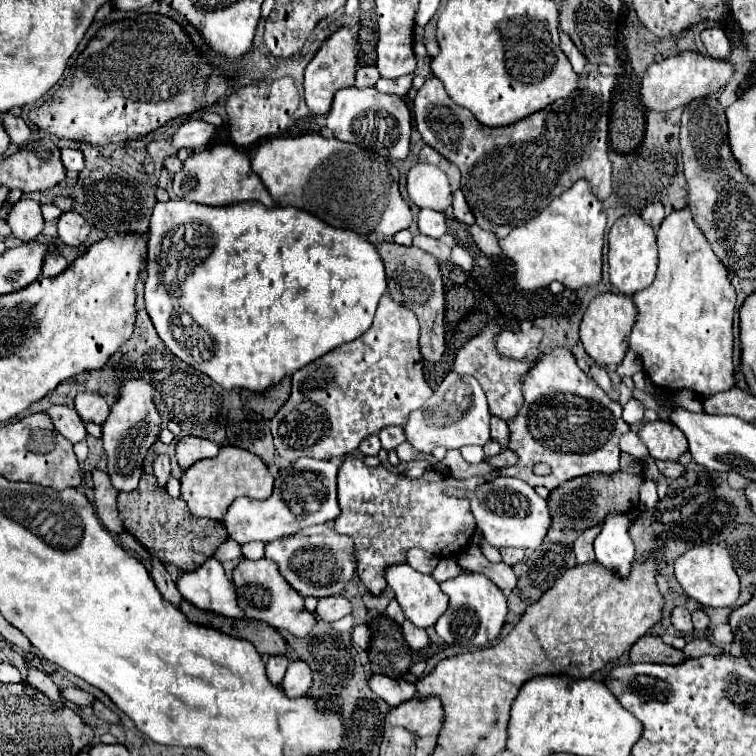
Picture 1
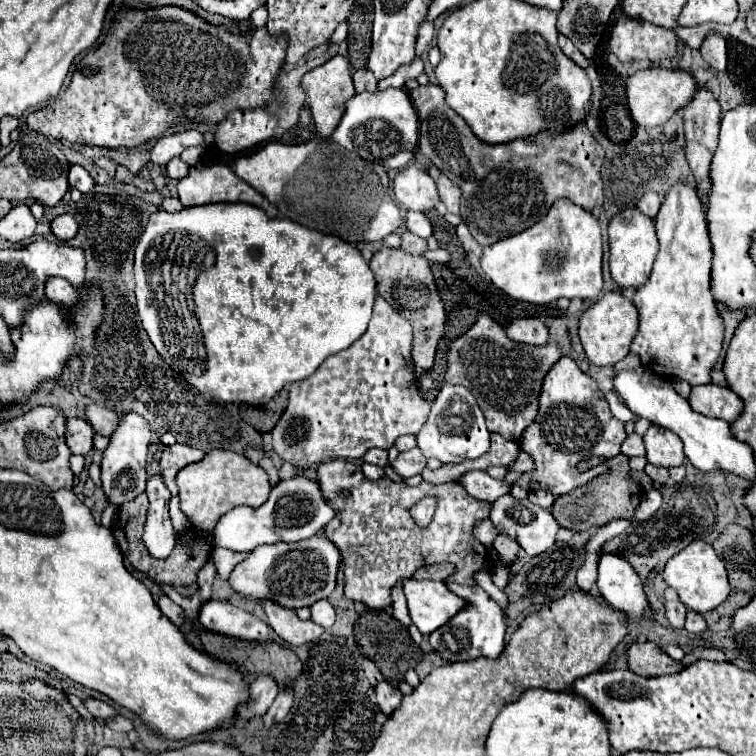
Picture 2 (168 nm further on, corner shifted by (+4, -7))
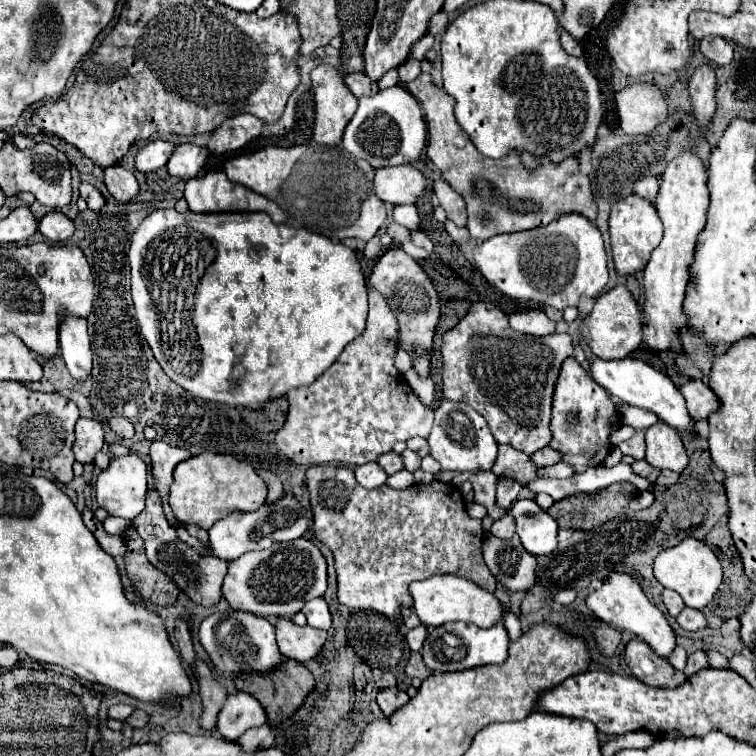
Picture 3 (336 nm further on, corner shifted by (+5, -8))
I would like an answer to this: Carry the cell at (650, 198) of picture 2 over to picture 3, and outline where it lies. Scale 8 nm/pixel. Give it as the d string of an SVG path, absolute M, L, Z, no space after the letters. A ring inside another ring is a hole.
M642 177L634 183L634 193L640 195L642 199L648 199L654 203L658 195L658 179L656 177Z

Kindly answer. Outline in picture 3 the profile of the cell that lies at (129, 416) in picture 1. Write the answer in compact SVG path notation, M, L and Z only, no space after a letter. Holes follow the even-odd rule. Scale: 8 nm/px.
M130 451L128 455L112 457L110 465L96 479L96 501L98 501L98 505L102 509L106 509L110 515L132 521L136 515L140 515L144 511L144 497L148 491L146 477L148 477L148 467L138 453Z

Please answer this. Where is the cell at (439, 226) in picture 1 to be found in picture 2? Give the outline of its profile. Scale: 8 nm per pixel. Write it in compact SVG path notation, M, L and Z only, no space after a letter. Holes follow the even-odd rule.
M409 210L405 216L405 226L409 232L421 236L421 238L429 238L433 234L433 226L429 222L429 218L423 212L413 212Z

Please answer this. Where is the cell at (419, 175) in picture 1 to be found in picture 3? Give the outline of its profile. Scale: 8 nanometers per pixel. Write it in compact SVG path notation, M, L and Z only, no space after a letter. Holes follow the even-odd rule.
M414 165L382 167L374 177L376 195L388 205L412 205L428 189L426 177Z

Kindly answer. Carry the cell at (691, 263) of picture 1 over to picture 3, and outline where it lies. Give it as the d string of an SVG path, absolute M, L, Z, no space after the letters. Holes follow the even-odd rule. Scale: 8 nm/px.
M686 151L670 161L660 177L660 191L654 201L658 215L664 223L662 243L652 251L652 257L644 269L644 307L642 315L646 325L642 327L642 341L654 351L672 351L672 343L678 339L680 331L688 327L684 317L684 295L690 281L690 267L696 255L696 239L706 223L708 209L708 187L706 169L702 161Z

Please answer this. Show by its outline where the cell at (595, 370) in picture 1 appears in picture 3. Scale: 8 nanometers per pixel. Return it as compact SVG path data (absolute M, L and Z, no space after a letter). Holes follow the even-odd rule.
M618 405L618 415L620 421L624 425L630 425L634 429L648 429L650 425L658 423L660 419L656 415L652 415L650 411L642 411L640 407L632 407L632 405Z

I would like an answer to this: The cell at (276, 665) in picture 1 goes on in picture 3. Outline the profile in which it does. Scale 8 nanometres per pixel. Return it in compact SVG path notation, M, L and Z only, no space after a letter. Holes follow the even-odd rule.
M238 691L230 695L218 715L218 733L228 739L236 741L244 731L250 727L258 727L266 723L266 711L260 707L260 701L246 691Z

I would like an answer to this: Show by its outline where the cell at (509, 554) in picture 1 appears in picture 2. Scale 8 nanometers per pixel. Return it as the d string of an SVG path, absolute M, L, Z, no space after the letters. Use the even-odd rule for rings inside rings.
M503 532L495 538L493 548L497 550L497 554L499 554L501 558L505 558L505 562L513 562L513 558L517 558L517 554L519 554L517 542L515 542L513 538L509 538L507 534L503 534Z

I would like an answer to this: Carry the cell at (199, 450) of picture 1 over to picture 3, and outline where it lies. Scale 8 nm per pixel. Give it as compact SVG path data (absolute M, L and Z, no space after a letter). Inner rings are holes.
M154 441L150 445L150 459L152 459L152 477L154 477L154 487L160 491L160 497L162 497L162 505L164 505L164 513L168 517L168 521L174 525L176 517L168 505L168 489L172 485L172 473L174 473L174 467L180 463L180 461L186 461L190 459L192 453L186 451L186 449L180 449L180 447L172 447L164 441Z

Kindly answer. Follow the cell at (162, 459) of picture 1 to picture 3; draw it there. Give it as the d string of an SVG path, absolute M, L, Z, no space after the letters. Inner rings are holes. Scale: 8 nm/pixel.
M150 489L148 495L146 495L146 509L132 521L138 535L144 539L144 545L146 545L146 555L148 555L148 561L160 569L162 573L170 575L178 587L196 603L200 605L214 605L218 603L220 595L222 595L222 579L226 575L226 569L228 569L228 561L226 559L216 559L216 557L200 557L192 547L186 547L178 535L176 535L176 529L168 523L164 511L162 511L162 499L158 495L156 489Z

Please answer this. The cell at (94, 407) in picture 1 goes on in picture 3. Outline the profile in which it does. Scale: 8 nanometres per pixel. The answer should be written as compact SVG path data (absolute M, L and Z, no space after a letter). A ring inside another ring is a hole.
M112 417L112 419L108 421L108 427L110 427L116 435L120 435L120 437L124 437L124 439L130 439L130 437L134 435L134 427L132 427L132 423L130 423L126 417Z

